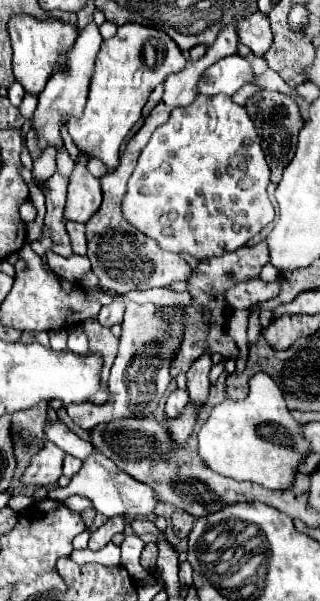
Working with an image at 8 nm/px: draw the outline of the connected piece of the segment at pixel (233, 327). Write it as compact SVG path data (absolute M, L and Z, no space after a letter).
M233 310L231 318L227 323L227 333L234 339L239 347L239 355L236 359L236 372L241 373L245 370L246 360L249 349L249 342L247 340L247 328L249 310Z

